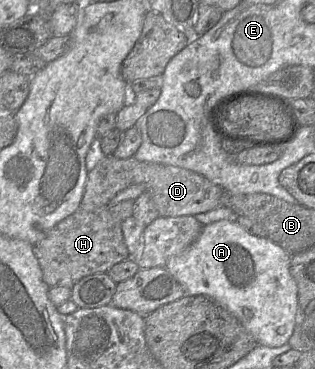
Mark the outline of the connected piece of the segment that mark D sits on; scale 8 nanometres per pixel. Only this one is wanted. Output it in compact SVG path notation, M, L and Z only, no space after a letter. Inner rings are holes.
M114 155L105 156L92 170L88 171L81 208L95 209L108 206L120 191L133 186L144 185L162 217L195 216L221 207L221 195L225 190L204 176L171 165L138 161L134 156L118 159Z

